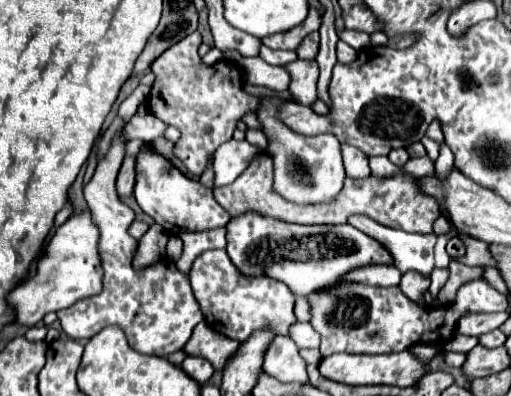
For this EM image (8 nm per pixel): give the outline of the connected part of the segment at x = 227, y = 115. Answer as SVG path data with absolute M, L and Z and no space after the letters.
M195 31L174 47L166 49L150 65L156 79L148 95L148 111L180 131L180 139L174 143L174 157L180 159L184 169L196 177L204 171L208 155L232 139L236 123L246 113L256 113L260 107L260 99L244 91L242 67L236 61L222 59L214 65L200 63L198 49L201 43L202 37Z

